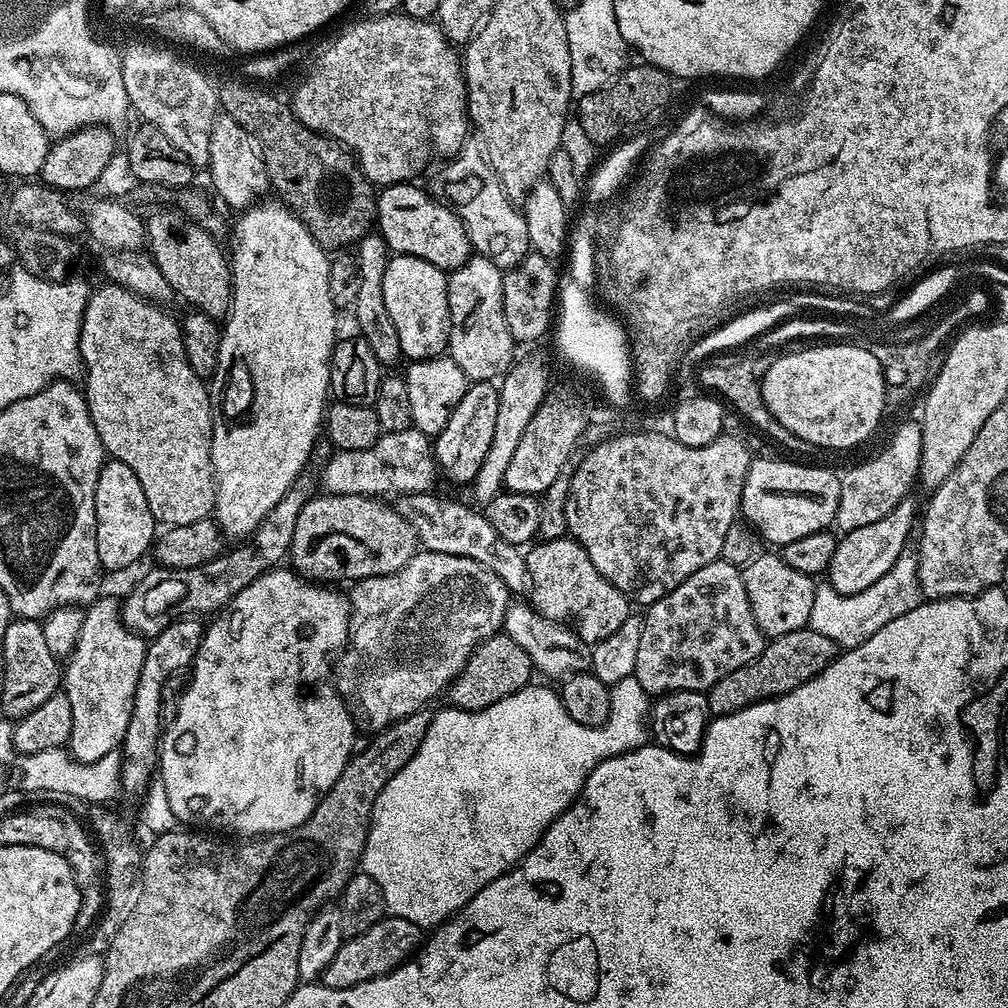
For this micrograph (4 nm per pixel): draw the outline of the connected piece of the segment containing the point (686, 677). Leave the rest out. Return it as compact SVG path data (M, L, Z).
M722 558L702 566L682 586L647 605L645 612L634 674L652 698L666 692L707 693L726 674L754 662L766 645L746 598L741 569Z

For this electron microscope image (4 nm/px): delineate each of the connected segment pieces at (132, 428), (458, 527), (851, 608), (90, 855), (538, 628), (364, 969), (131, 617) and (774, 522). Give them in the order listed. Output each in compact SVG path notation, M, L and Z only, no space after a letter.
M104 282L100 289L93 291L84 307L84 317L80 319L80 359L82 361L82 391L88 401L90 418L94 422L94 430L98 430L98 438L102 442L105 453L118 462L126 462L130 470L142 486L142 494L146 494L146 506L150 506L150 514L160 526L186 526L190 522L207 520L213 515L216 507L216 475L212 472L212 398L207 383L194 370L190 370L190 362L186 362L186 350L182 346L180 320L167 312L167 307L153 303L132 293L130 289L118 284Z
M410 492L399 497L398 507L402 518L414 526L417 541L429 552L458 554L462 558L474 558L474 562L482 562L482 566L502 578L509 593L516 594L523 588L525 591L529 587L525 553L517 545L506 542L506 538L502 538L502 534L490 526L483 511L436 495L432 492Z
M909 546L898 554L898 562L874 582L874 586L866 586L866 590L858 590L858 594L842 594L834 590L827 582L817 583L814 594L814 607L810 609L808 627L818 630L818 634L826 634L841 649L856 648L862 642L874 638L886 622L894 622L894 618L902 618L910 610L917 608L922 602L920 579L918 578L918 562L920 553Z
M43 806L37 814L41 819L40 825L38 825L38 834L43 840L43 847L62 858L66 858L66 862L70 862L70 866L75 872L75 878L80 887L80 909L78 910L75 931L77 933L86 931L85 933L87 933L100 920L101 913L104 911L105 859L101 853L101 849L98 847L97 841L90 835L89 829L82 823L81 817L75 816L74 813L68 812L64 808Z
M509 603L502 632L503 635L514 638L514 642L518 642L518 646L530 654L533 669L537 673L545 672L548 676L563 678L591 669L594 652L588 643L567 624L559 624L537 612L531 603Z
M385 915L384 919L370 926L370 930L345 939L338 954L334 954L330 966L326 966L322 982L328 988L351 988L355 984L384 976L401 967L405 960L415 956L421 944L422 929L417 924L406 922L406 918Z
M305 470L300 473L300 477L286 490L286 494L278 502L278 506L273 506L269 512L258 522L258 526L252 535L247 537L245 548L236 548L233 552L229 550L221 551L218 558L206 562L202 566L193 568L165 568L163 566L153 567L153 572L148 572L132 588L132 593L128 597L123 597L120 617L124 620L124 625L131 632L136 632L142 637L151 638L158 635L166 626L170 626L172 621L181 619L200 612L219 613L231 605L232 600L250 582L257 580L262 574L272 571L274 568L281 567L289 559L292 543L294 542L294 529L298 526L298 514L302 514L302 506L306 506L308 499L311 499L314 492L312 486L317 485L317 477L311 476L311 471Z
M756 458L746 474L740 511L769 545L783 546L794 542L794 538L825 531L835 521L839 497L840 476L828 468Z

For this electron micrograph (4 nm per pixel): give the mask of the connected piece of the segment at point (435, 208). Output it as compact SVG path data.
M405 182L390 184L379 189L376 198L375 222L378 234L387 244L389 253L422 258L441 268L445 274L453 272L456 268L462 267L474 252L470 238L466 234L466 226L462 226L458 214L453 212L447 203L441 202L439 199L431 200L422 189L415 188L414 185L415 183Z

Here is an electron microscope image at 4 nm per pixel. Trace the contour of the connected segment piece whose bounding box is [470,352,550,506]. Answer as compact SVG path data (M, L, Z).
M532 352L515 361L499 381L498 414L495 415L494 438L491 439L490 450L481 462L477 476L470 483L472 496L480 506L487 506L504 488L506 470L510 466L510 458L514 458L514 450L522 438L526 426L530 426L530 418L538 410L544 397L550 391L548 385L548 368L544 365L544 356L540 352Z

